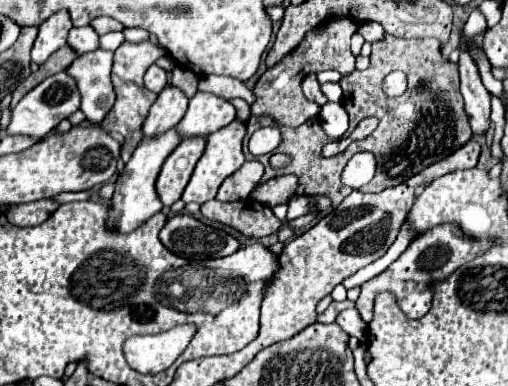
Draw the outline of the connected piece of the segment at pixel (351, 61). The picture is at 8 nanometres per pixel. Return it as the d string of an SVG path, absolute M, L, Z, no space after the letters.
M341 17L341 19L327 21L317 29L311 29L305 35L305 39L289 55L285 55L275 67L267 69L259 77L259 81L253 89L257 101L251 105L251 115L255 115L255 117L271 115L271 117L275 117L277 125L281 125L281 127L299 127L307 119L315 117L321 107L303 95L301 81L309 73L319 73L319 71L327 71L327 69L335 69L343 77L349 75L355 69L355 57L349 51L349 41L351 41L351 35L357 31L357 27L359 25L353 19Z

